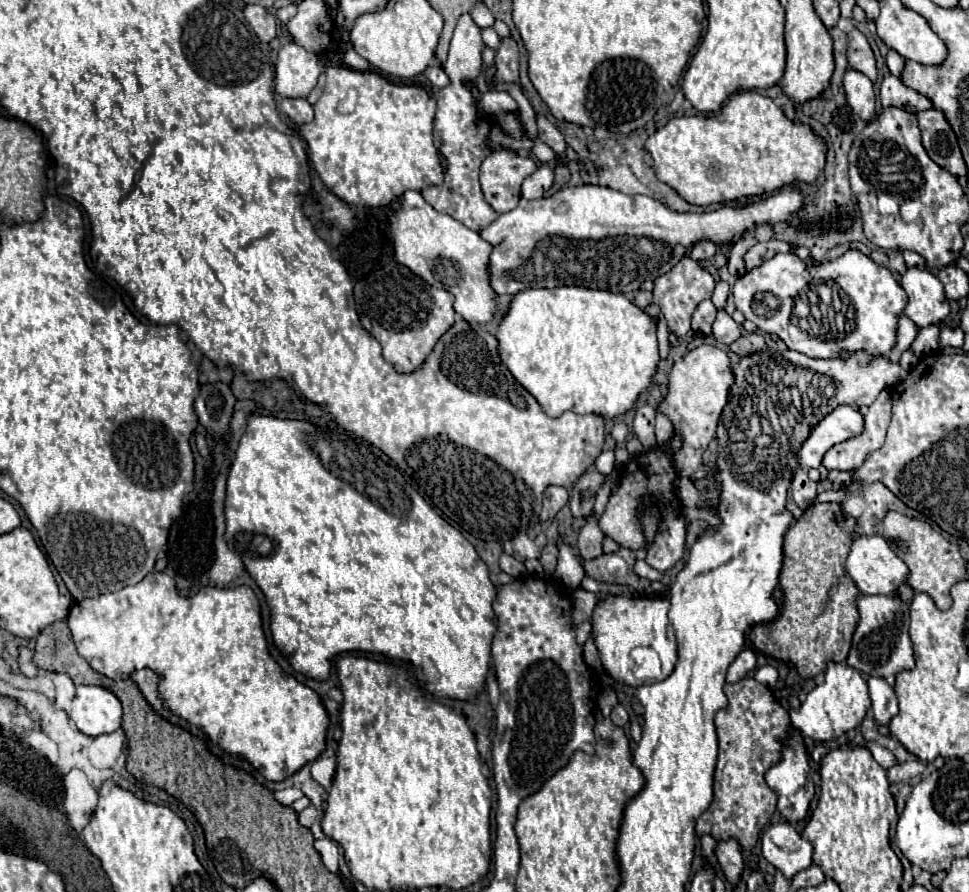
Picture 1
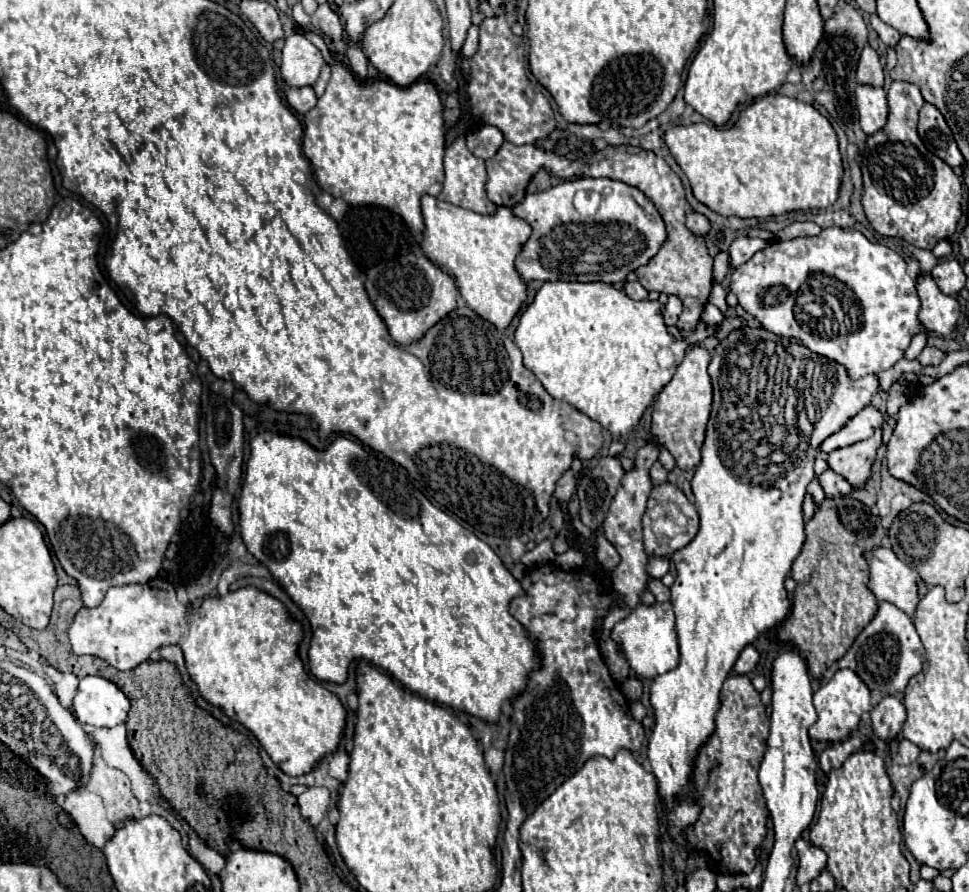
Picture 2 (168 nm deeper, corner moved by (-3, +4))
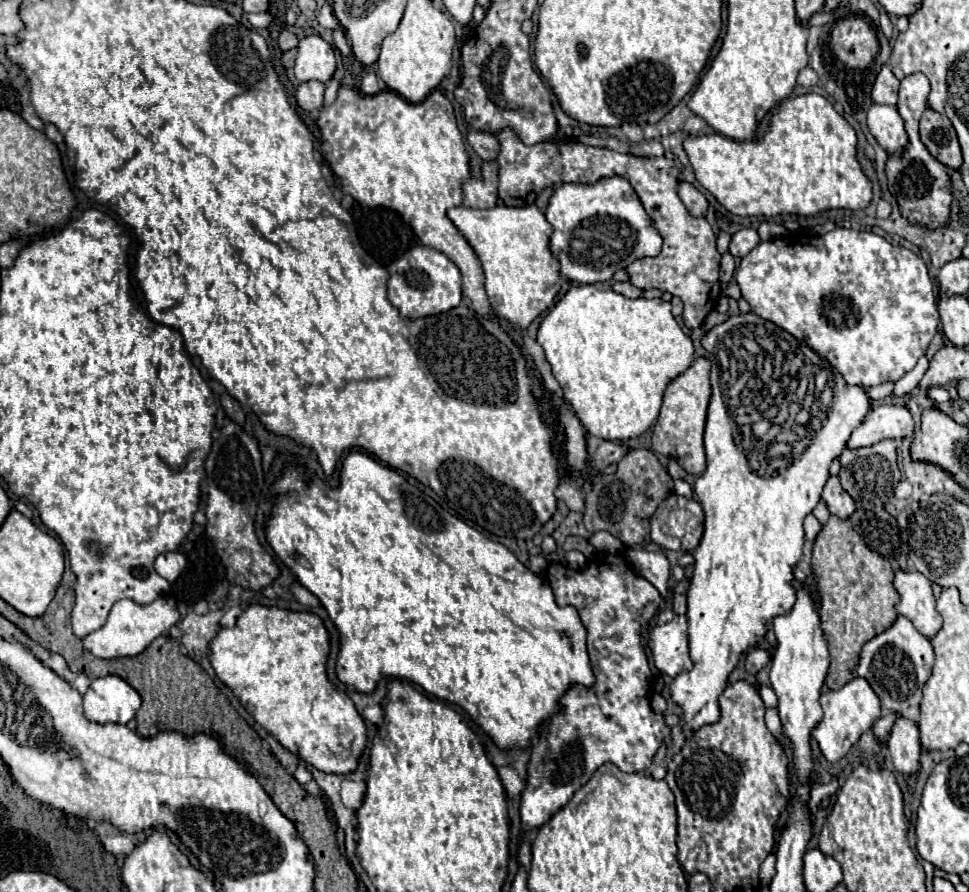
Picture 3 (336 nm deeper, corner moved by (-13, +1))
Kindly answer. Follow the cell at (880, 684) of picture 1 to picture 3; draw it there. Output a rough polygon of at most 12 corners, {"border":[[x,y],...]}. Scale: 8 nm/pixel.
{"border":[[898,715],[886,747],[902,775],[920,769],[920,739],[912,719]]}

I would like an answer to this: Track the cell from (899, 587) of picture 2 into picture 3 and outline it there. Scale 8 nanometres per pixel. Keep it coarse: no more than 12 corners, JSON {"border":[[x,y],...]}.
{"border":[[898,569],[896,611],[920,633],[934,637],[942,617],[930,581],[918,571]]}

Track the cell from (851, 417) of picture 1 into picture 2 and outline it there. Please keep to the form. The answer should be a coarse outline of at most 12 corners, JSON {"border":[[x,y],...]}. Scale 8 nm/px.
{"border":[[872,406],[856,414],[842,430],[826,438],[822,452],[832,452],[874,434],[886,416]]}

